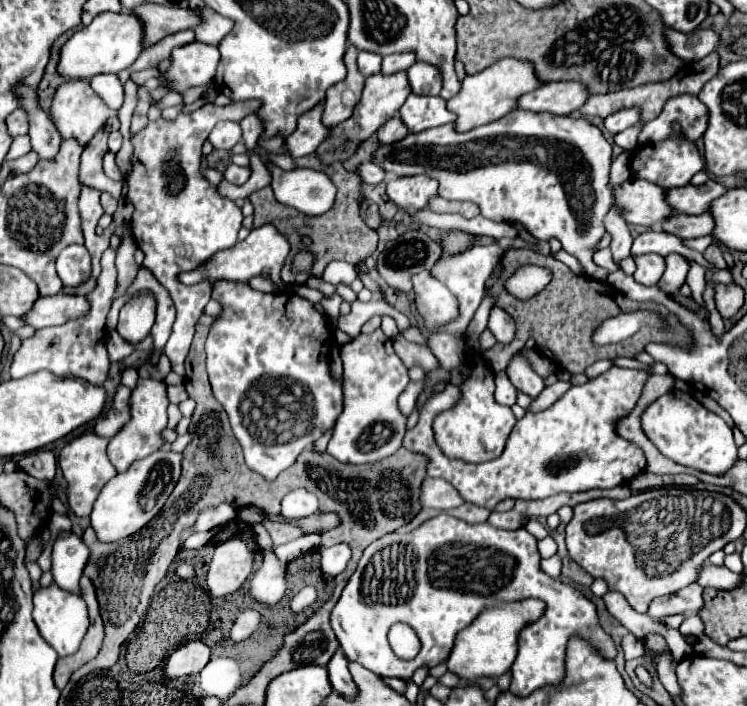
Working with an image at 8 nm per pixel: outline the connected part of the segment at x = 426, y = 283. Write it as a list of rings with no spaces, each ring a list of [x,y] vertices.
[[[430,272],[416,274],[414,282],[414,304],[424,320],[426,332],[436,332],[454,318],[458,318],[458,300],[442,282],[438,282]]]

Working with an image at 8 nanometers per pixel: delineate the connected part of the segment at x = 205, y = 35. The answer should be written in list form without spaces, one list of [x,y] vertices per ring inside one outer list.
[[[208,6],[200,10],[200,18],[202,18],[200,26],[194,28],[194,34],[196,34],[198,42],[218,46],[222,42],[222,38],[234,28],[234,20],[218,14],[216,10],[210,10]]]

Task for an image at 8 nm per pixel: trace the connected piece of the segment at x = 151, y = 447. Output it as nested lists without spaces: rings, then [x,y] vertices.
[[[138,378],[138,384],[130,396],[130,420],[108,444],[108,458],[114,464],[116,472],[126,472],[132,462],[142,460],[152,452],[160,450],[160,446],[164,444],[162,430],[168,423],[167,409],[166,386],[154,378]]]

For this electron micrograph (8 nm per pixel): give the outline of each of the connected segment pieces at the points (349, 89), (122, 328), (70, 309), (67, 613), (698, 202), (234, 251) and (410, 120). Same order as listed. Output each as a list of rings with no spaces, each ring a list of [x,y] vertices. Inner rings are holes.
[[[350,46],[344,54],[344,64],[348,68],[346,80],[330,86],[330,90],[326,92],[326,102],[322,112],[322,122],[326,122],[326,126],[334,126],[350,118],[352,108],[358,102],[358,96],[364,86],[364,76],[356,68],[356,56],[358,56],[358,50]]]
[[[142,290],[122,306],[116,330],[120,332],[122,338],[130,342],[140,342],[150,334],[154,316],[156,316],[154,294],[148,290]]]
[[[54,294],[54,296],[38,298],[38,302],[34,302],[30,312],[26,312],[22,320],[26,326],[32,326],[32,328],[58,326],[86,314],[86,310],[88,310],[88,302],[84,296]]]
[[[54,582],[48,588],[38,588],[34,592],[34,624],[40,636],[58,652],[58,656],[70,656],[78,650],[86,630],[88,630],[88,608],[84,600],[68,590],[58,588]]]
[[[708,180],[702,186],[686,184],[682,188],[666,190],[666,202],[670,202],[670,206],[674,206],[676,212],[702,214],[710,208],[712,200],[716,200],[724,192],[726,192],[726,188],[720,182]]]
[[[264,224],[260,228],[252,228],[252,232],[248,234],[248,238],[244,242],[238,242],[236,246],[228,248],[226,252],[218,252],[214,254],[208,264],[204,268],[192,270],[192,272],[184,272],[180,274],[180,280],[184,284],[196,284],[204,278],[208,278],[210,282],[214,280],[240,280],[240,282],[248,282],[252,276],[256,274],[264,274],[268,278],[272,278],[275,283],[280,283],[280,270],[284,266],[284,260],[290,252],[290,242],[286,240],[286,236],[282,236],[274,226]]]
[[[410,94],[398,110],[398,118],[404,122],[408,132],[422,132],[426,128],[450,124],[456,116],[446,108],[446,100],[440,96],[416,96]]]

